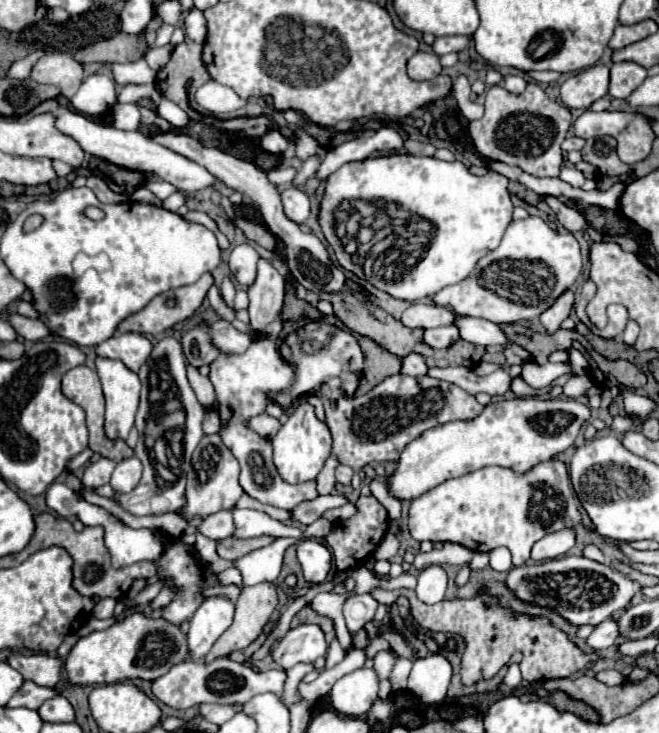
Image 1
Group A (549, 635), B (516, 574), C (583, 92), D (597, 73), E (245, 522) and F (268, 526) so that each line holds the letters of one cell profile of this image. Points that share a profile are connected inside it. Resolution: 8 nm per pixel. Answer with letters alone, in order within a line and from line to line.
A
B
C D
E F

